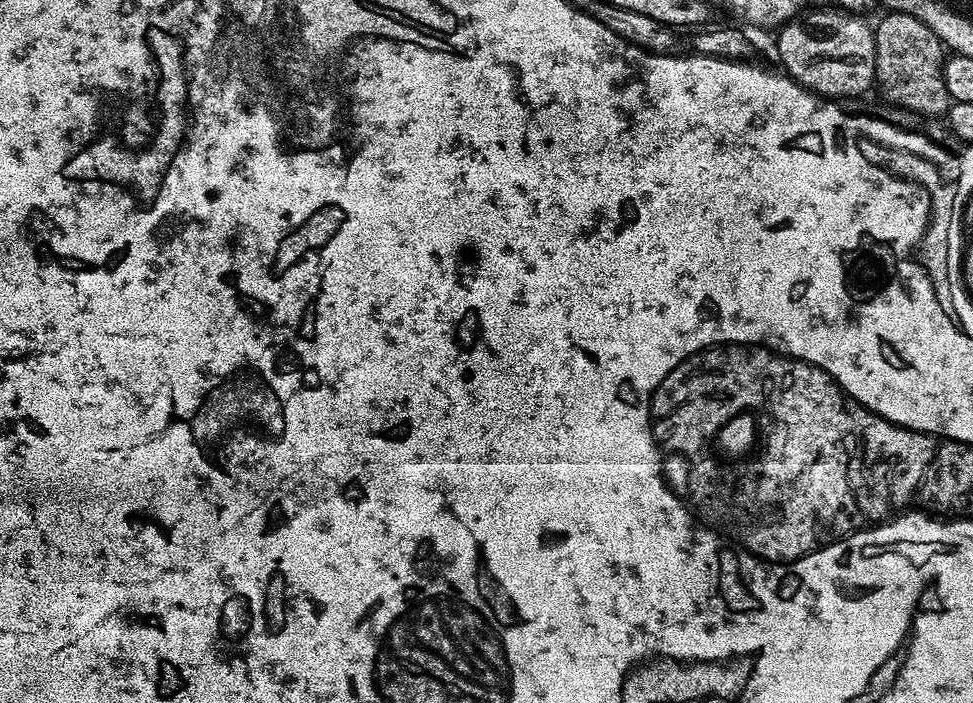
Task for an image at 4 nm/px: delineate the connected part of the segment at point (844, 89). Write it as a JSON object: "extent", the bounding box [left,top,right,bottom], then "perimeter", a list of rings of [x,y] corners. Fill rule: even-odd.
{"extent":[775,6,875,102],"perimeter":[[[817,6],[793,16],[787,24],[775,33],[776,52],[780,55],[779,67],[803,88],[823,96],[833,102],[848,102],[851,96],[860,96],[863,92],[873,91],[875,78],[875,34],[873,25],[864,21],[863,15],[845,12],[843,8]]]}

